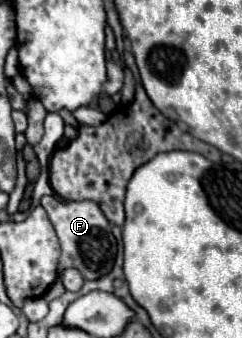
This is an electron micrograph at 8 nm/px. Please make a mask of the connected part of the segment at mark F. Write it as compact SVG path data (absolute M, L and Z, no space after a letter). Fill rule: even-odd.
M45 195L41 199L43 209L47 211L55 233L61 243L61 259L57 273L61 275L65 269L77 269L85 279L105 277L115 263L117 255L117 239L111 233L111 223L103 215L101 207L95 201L63 201L57 195Z

